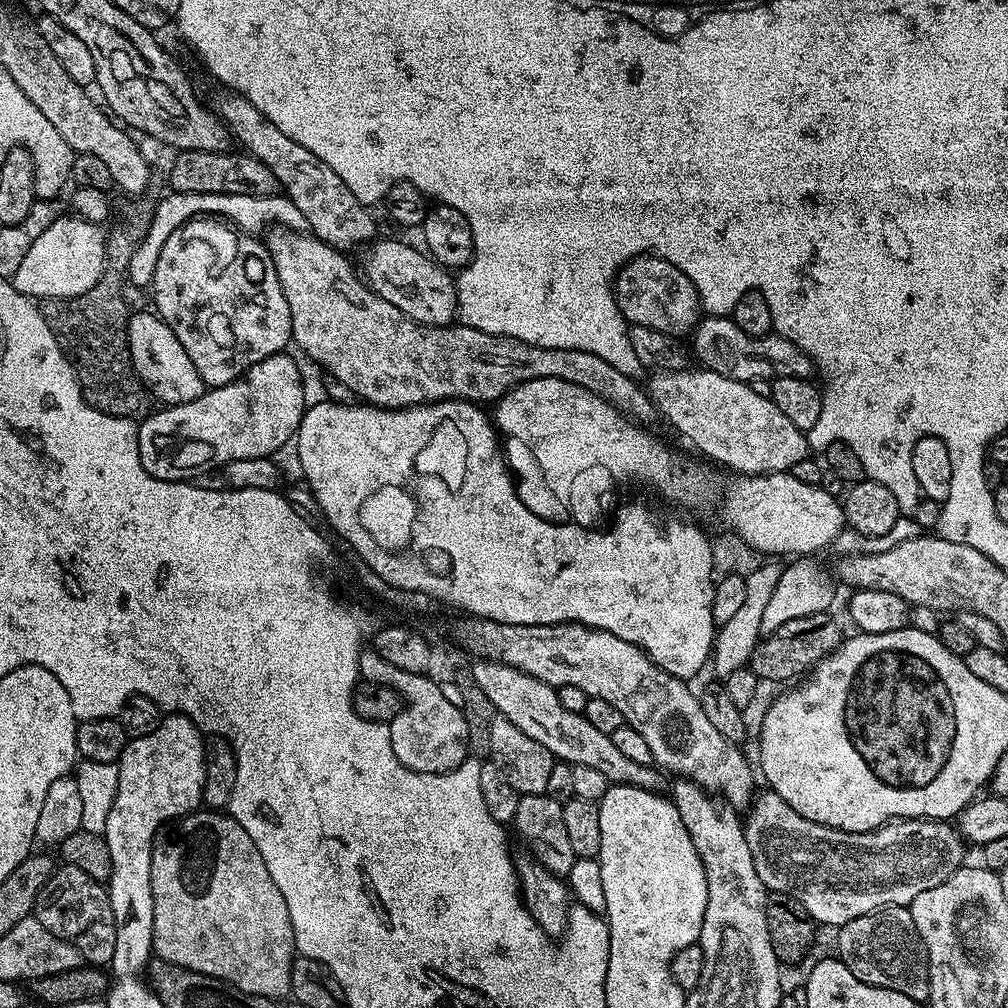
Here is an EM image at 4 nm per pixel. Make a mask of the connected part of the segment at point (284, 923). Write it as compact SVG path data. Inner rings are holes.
M197 810L189 815L181 816L160 829L156 839L152 841L152 857L150 858L150 890L154 898L154 938L152 950L157 961L165 964L173 964L186 970L194 970L203 976L209 976L215 980L223 980L225 984L233 984L238 990L246 994L264 996L267 1000L279 1001L280 996L287 997L292 991L292 962L297 955L296 939L290 922L290 910L286 910L286 898L274 886L266 866L262 862L262 854L250 842L250 838L244 835L240 823L233 820L231 815L220 810Z

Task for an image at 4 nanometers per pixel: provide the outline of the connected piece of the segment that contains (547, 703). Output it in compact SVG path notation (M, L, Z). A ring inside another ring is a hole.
M483 658L476 660L477 664L470 668L470 674L482 686L482 694L490 698L497 713L504 716L522 734L534 738L557 761L564 761L566 764L582 764L591 766L594 770L606 774L606 778L612 784L633 784L636 788L649 790L659 789L661 773L655 767L638 765L621 753L614 746L609 733L597 730L590 726L582 714L571 713L559 702L557 689L551 684L542 682L522 670L518 670L509 664L501 664L494 660Z

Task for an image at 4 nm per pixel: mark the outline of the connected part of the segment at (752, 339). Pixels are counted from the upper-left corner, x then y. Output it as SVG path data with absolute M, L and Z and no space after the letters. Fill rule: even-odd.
M708 314L697 323L692 336L692 348L701 365L710 372L717 372L726 378L734 378L745 382L765 380L771 382L777 376L811 377L814 372L812 357L799 348L792 340L779 334L751 336L742 330L736 321L724 314ZM712 315L712 316L708 316ZM724 315L724 316L716 316Z

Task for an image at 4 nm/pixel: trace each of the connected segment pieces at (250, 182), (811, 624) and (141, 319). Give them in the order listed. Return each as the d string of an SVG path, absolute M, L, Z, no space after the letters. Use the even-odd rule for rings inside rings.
M184 150L172 164L172 185L178 192L225 192L251 196L275 196L281 191L274 170L256 156L243 150L222 152L193 152Z
M828 612L810 614L809 617L796 618L778 627L769 636L763 637L752 654L750 667L761 681L792 680L803 677L805 673L816 667L842 643L840 624Z
M133 311L131 315L129 315L128 349L132 355L132 367L136 369L136 374L140 377L141 384L144 385L145 389L147 389L155 399L157 396L157 398L161 400L159 402L161 405L167 406L169 404L190 402L205 392L206 385L204 380L198 374L194 362L190 360L190 354L186 354L182 342L178 342L178 338L174 334L174 330L170 330L168 323L165 322L165 320L161 320L155 311Z

